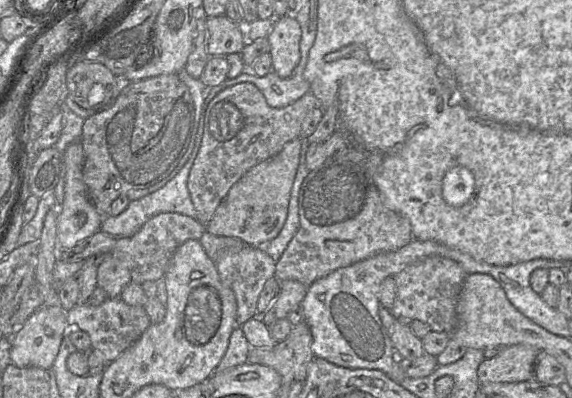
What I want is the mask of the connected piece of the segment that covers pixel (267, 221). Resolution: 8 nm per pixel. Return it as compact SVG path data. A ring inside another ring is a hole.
M301 138L284 145L275 156L252 167L220 202L207 231L212 235L233 237L251 246L274 239L283 228L288 214L291 189L299 166Z

